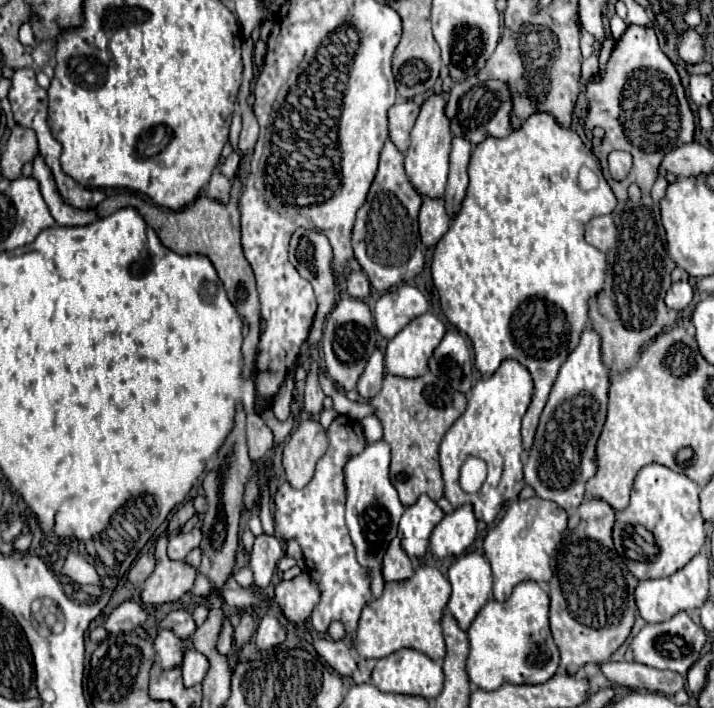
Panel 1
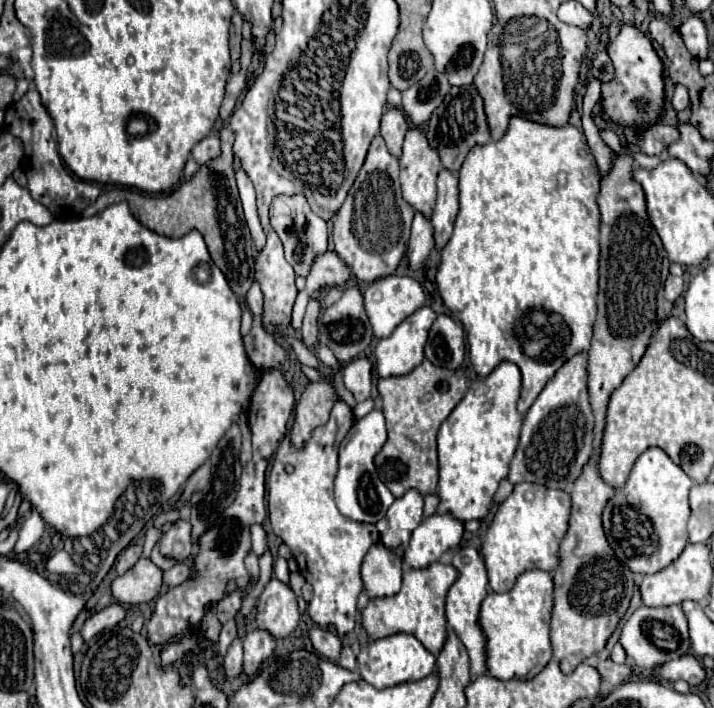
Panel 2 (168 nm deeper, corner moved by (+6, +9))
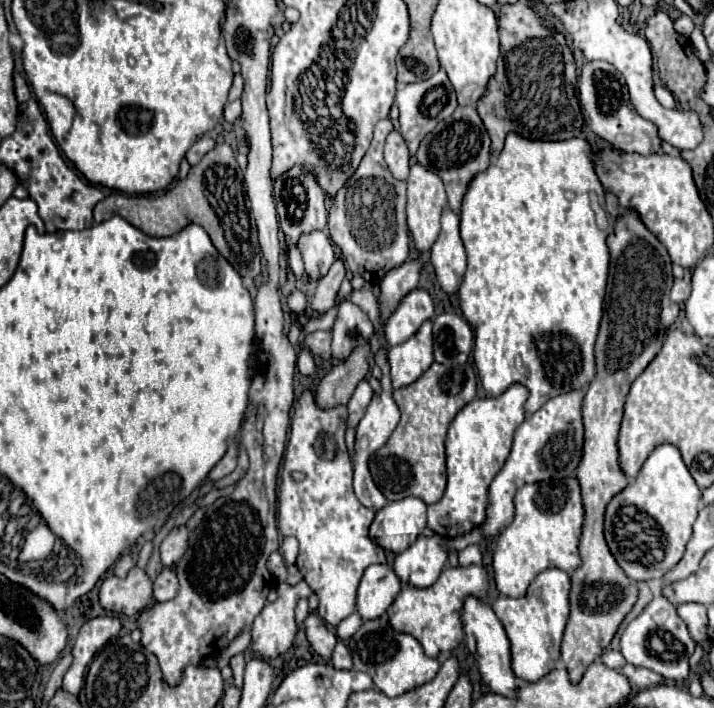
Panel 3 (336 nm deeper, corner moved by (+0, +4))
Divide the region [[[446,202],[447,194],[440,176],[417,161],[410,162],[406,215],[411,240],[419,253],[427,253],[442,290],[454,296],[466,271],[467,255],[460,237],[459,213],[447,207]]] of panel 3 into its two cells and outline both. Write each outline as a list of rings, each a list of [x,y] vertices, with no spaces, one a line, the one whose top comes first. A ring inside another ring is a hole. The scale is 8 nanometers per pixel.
[[[417,161],[410,162],[407,179],[407,224],[411,240],[417,251],[423,255],[432,249],[434,241],[438,239],[441,230],[441,215],[443,209],[447,207],[446,202],[447,194],[440,176]]]
[[[445,207],[441,215],[438,239],[427,253],[442,290],[453,296],[459,288],[467,266],[467,255],[460,237],[459,222],[459,213]]]

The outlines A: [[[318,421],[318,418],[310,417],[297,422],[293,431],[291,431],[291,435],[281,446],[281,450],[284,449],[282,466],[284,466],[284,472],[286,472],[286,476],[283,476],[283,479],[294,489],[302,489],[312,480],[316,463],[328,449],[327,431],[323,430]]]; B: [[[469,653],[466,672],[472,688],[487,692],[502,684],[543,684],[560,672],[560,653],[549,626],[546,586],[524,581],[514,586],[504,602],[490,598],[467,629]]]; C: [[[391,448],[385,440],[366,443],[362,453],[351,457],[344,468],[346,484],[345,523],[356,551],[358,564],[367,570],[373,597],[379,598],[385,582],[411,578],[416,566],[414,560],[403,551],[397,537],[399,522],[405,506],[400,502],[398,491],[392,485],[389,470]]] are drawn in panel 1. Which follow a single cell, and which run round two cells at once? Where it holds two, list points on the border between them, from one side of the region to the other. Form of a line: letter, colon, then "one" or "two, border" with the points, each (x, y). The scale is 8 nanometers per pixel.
A: one
B: one
C: two, border (396, 537), (387, 545), (382, 556), (381, 576), (385, 581)

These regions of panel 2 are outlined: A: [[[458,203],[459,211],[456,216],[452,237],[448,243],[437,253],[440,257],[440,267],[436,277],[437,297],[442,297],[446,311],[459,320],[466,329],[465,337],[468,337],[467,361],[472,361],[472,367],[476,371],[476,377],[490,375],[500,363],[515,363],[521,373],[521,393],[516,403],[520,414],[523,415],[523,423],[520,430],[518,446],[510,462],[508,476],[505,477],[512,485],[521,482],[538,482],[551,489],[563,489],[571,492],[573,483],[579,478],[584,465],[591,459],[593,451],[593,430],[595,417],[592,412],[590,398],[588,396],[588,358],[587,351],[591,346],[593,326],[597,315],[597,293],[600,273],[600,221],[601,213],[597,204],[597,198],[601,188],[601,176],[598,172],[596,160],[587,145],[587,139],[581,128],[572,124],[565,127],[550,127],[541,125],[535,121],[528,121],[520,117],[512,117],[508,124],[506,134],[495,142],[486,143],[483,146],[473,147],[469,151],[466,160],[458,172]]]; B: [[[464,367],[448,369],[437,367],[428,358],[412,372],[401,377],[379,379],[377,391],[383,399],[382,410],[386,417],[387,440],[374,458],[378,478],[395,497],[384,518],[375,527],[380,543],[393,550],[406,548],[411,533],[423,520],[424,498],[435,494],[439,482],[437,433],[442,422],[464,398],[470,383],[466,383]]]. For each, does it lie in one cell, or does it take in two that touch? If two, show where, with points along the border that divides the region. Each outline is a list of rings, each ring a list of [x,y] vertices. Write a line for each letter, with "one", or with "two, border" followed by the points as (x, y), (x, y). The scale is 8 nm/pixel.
A: two, border (585, 353), (583, 351), (574, 354), (547, 381), (523, 416)
B: two, border (422, 496), (414, 488), (409, 488), (395, 498)

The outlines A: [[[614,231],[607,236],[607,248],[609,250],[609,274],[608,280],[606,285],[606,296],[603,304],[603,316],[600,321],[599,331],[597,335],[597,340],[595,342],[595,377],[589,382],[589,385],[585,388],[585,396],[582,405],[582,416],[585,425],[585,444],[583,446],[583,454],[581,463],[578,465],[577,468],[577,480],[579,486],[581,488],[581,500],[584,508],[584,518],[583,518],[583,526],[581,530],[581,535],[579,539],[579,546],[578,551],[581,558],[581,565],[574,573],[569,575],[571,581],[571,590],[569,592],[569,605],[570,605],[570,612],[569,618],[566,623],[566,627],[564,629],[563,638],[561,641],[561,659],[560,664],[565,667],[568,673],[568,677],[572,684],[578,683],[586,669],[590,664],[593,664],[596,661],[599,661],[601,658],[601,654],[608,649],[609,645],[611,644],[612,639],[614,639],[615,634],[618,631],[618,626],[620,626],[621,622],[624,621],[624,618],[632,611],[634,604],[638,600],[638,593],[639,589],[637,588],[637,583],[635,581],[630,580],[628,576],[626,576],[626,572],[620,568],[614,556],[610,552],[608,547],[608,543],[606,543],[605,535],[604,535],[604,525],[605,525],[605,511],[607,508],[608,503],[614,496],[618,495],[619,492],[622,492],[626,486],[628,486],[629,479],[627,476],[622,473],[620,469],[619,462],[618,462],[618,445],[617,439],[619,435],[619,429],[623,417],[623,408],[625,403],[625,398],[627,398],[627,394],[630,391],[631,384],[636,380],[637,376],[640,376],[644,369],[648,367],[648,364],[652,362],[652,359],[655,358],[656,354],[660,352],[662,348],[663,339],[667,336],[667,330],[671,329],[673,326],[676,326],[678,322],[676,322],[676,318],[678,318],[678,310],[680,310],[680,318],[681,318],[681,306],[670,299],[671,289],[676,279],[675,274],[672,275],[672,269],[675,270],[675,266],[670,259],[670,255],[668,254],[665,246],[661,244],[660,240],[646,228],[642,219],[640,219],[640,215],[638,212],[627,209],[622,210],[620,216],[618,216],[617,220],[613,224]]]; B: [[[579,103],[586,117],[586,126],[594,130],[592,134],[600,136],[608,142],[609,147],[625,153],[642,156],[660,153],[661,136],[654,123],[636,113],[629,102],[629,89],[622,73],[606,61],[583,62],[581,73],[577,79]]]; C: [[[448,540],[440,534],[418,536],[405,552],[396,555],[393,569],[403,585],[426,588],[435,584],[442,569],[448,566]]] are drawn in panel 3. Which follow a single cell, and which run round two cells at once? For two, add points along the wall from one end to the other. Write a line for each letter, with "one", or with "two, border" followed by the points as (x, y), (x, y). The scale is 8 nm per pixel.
A: one
B: one
C: one

